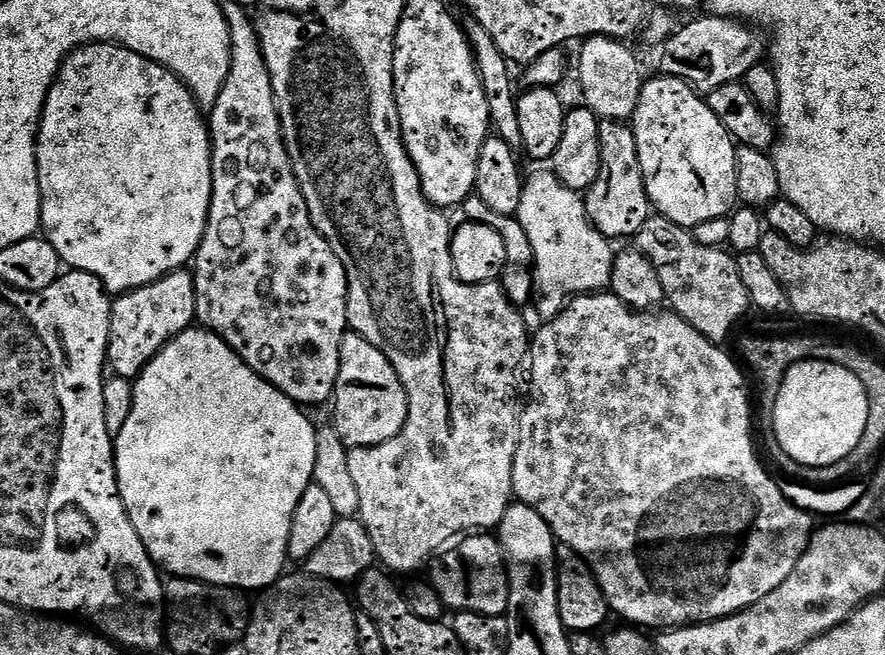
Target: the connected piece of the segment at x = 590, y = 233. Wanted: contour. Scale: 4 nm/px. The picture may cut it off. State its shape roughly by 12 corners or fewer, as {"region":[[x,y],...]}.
{"region":[[555,172],[527,177],[515,217],[538,304],[559,315],[611,285],[613,245]]}

